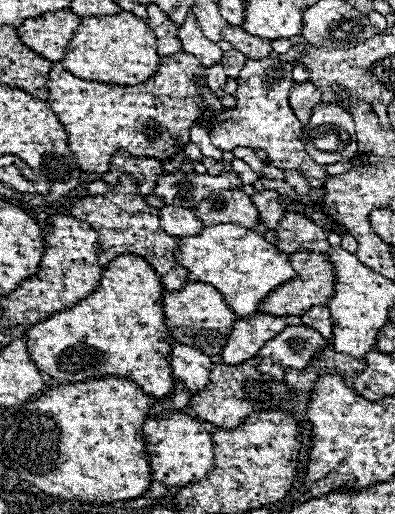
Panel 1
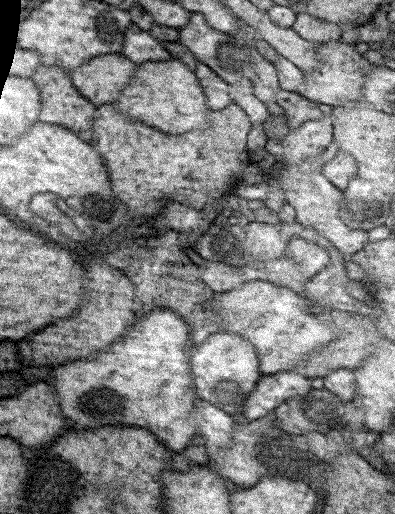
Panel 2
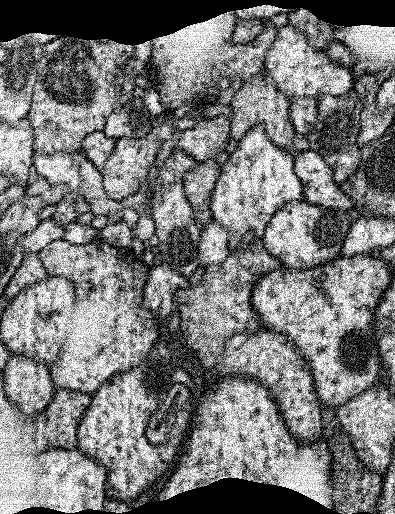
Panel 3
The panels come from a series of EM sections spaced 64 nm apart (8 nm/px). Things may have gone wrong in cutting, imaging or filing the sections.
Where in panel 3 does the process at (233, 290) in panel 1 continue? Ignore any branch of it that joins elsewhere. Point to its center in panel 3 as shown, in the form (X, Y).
(258, 176)

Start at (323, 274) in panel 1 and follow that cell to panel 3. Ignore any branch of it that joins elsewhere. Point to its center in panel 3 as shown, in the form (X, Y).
(259, 99)

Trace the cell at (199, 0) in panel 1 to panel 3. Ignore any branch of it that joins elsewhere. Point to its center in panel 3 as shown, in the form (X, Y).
(23, 214)

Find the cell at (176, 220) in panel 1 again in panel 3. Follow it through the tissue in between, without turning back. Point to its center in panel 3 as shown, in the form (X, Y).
(213, 247)

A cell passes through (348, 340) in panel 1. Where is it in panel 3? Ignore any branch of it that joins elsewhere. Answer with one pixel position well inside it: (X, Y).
(300, 70)

